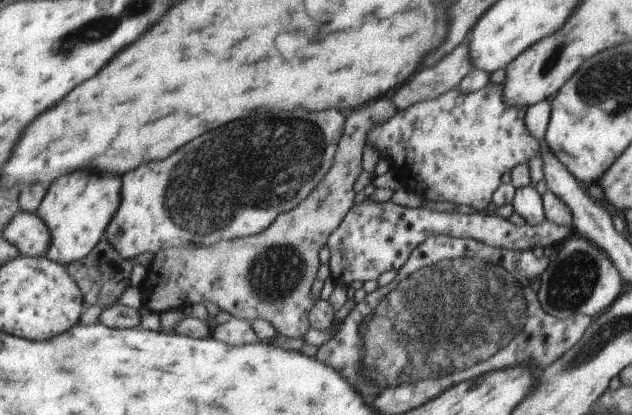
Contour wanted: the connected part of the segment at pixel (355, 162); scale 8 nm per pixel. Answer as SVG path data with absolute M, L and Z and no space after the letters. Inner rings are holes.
M377 99L371 105L355 109L346 118L343 135L337 144L333 165L323 181L301 201L297 213L283 213L261 235L243 237L239 241L223 241L209 247L165 248L154 255L144 279L143 306L161 314L197 303L215 303L235 319L253 322L265 319L277 334L302 337L308 332L308 313L314 306L311 287L319 271L319 253L331 233L339 227L354 206L354 183L363 171L363 147L373 127L387 123L397 115L391 99Z

